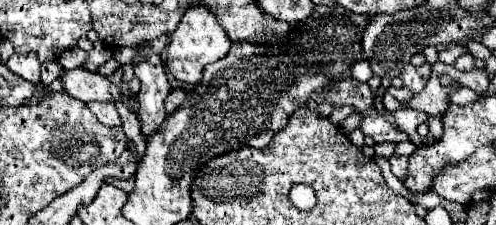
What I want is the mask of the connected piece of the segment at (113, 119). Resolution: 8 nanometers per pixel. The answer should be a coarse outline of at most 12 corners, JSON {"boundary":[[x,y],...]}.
{"boundary":[[87,102],[87,108],[105,126],[121,126],[111,102]]}

